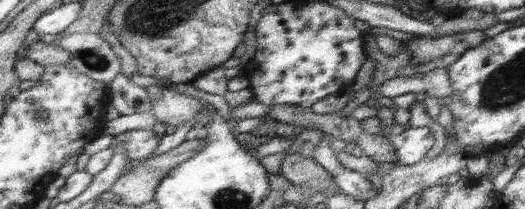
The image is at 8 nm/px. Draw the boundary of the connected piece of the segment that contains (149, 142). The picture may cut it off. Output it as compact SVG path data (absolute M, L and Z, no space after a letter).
M136 129L114 136L111 147L113 144L122 143L125 148L125 155L129 159L140 160L151 155L161 139L163 137L159 137L151 130Z

